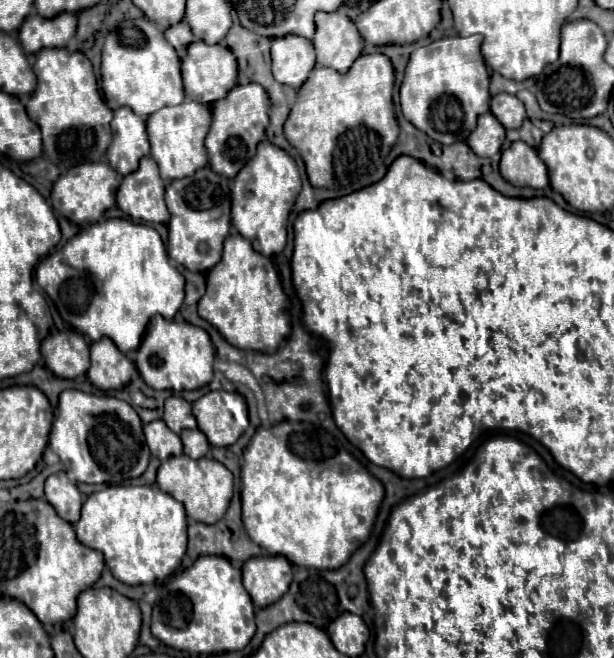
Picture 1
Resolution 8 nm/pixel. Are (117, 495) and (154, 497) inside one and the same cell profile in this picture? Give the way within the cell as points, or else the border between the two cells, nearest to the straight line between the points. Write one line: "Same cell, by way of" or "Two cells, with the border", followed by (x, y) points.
Same cell, by way of (150, 495)

